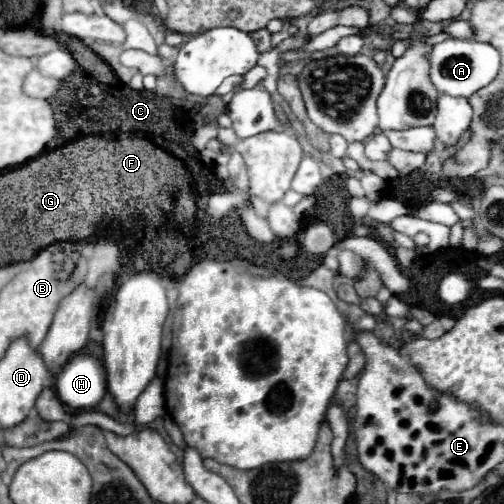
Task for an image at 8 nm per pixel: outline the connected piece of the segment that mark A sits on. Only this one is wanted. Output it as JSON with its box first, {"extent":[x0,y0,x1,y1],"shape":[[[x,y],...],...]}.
{"extent":[430,39,500,97],"shape":[[[446,39],[434,45],[430,53],[430,63],[432,63],[430,79],[440,93],[454,97],[470,97],[472,93],[480,91],[482,87],[486,87],[496,79],[500,67],[500,55],[490,43],[468,41],[468,39]]]}

